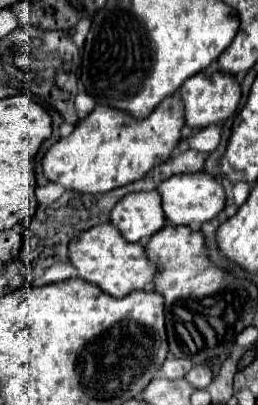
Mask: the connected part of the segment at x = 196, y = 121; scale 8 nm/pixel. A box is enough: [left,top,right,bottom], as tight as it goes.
[178,69,240,129]

